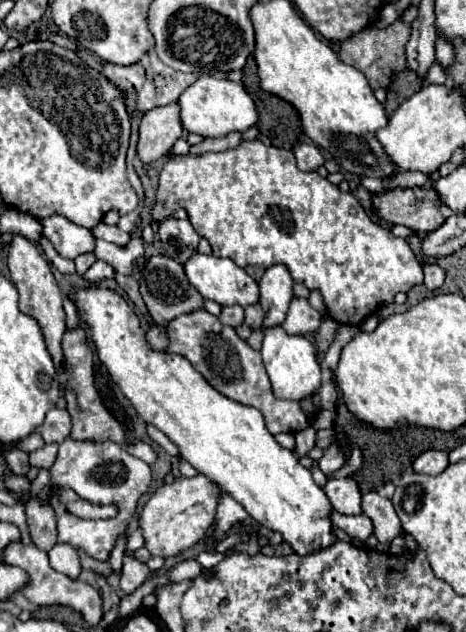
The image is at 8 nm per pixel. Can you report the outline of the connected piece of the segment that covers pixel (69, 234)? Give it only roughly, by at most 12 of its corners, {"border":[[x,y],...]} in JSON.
{"border":[[60,214],[42,234],[64,258],[94,250],[92,232]]}

